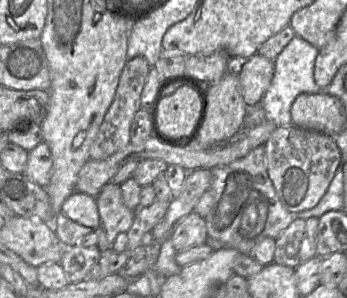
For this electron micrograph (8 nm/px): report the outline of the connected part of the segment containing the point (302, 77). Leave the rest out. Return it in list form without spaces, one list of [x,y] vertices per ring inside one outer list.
[[[297,35],[279,54],[274,61],[272,82],[261,100],[266,121],[275,124],[277,127],[292,126],[291,108],[296,98],[301,94],[318,94],[323,92],[314,80],[314,66],[318,54],[318,48]]]

